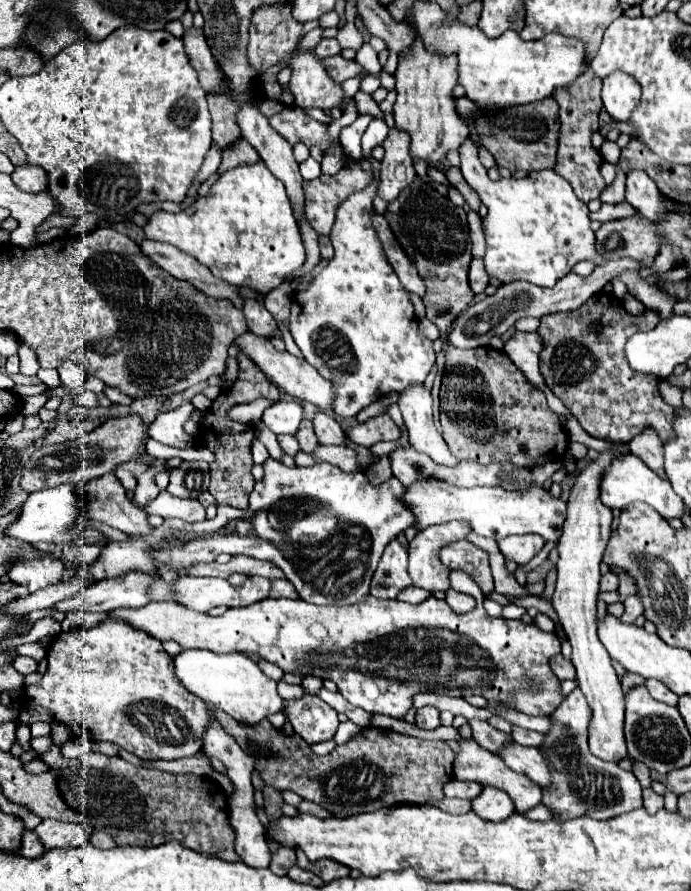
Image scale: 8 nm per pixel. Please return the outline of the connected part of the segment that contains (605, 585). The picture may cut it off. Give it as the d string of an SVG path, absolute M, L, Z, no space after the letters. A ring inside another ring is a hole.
M607 572L607 574L603 574L603 576L601 576L601 584L599 584L599 590L601 590L601 592L617 590L617 586L619 586L619 578L617 578L617 574Z

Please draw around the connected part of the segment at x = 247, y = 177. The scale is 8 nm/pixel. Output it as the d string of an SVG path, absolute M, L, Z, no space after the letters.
M261 160L225 172L211 186L209 194L197 198L185 212L155 212L143 230L145 238L173 244L225 282L249 286L261 294L269 294L283 282L285 274L301 268L305 262L303 240L285 186Z

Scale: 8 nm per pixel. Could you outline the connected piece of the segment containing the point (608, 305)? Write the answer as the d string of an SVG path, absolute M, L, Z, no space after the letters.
M593 296L579 310L547 314L541 318L539 336L545 346L539 354L539 370L551 392L571 410L583 430L607 442L631 442L645 426L653 426L661 442L673 434L675 410L659 394L659 378L637 374L625 358L625 342L637 330L651 330L659 322L655 310L631 316L615 296Z

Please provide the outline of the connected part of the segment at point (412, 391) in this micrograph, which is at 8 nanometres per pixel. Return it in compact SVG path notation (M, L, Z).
M413 386L399 396L399 410L403 414L409 444L441 466L457 466L457 458L449 452L441 432L437 432L433 424L431 404L431 392L423 386Z

